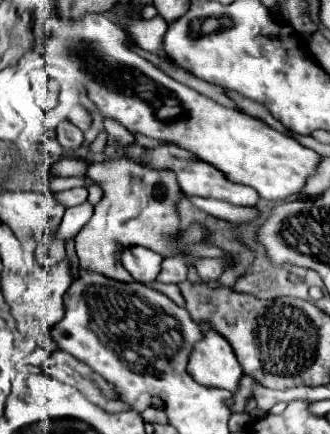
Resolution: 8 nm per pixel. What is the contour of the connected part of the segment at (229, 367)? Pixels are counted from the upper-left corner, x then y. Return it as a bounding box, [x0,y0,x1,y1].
[187,328,243,392]

